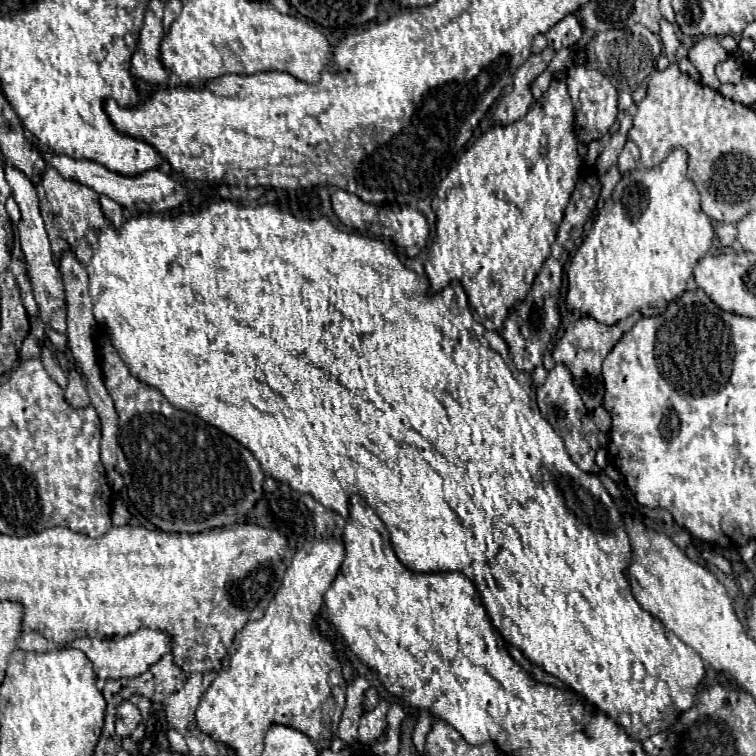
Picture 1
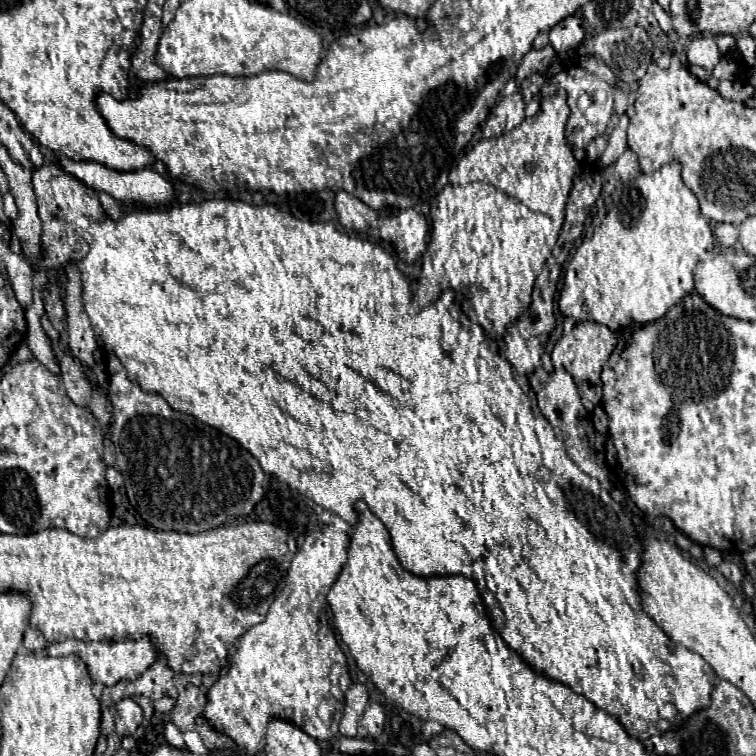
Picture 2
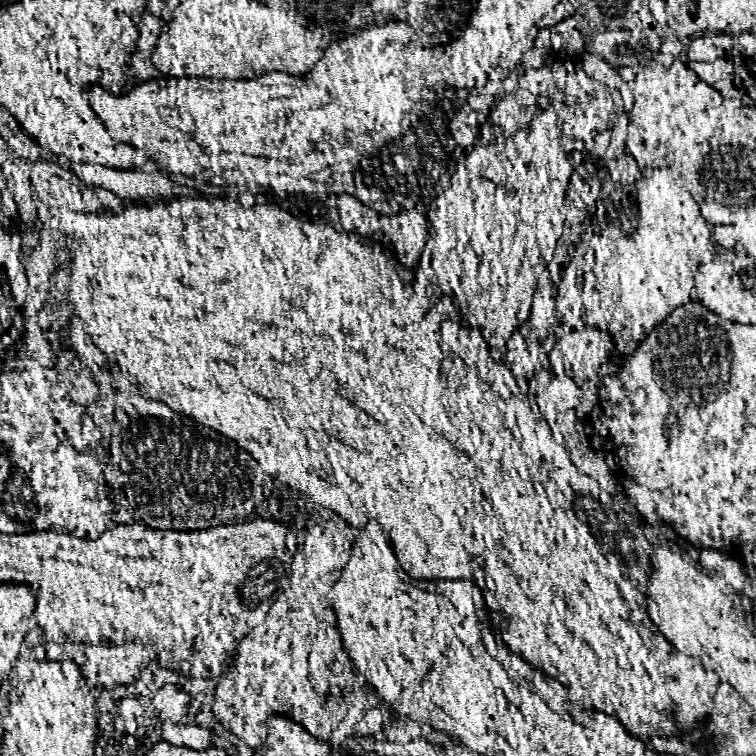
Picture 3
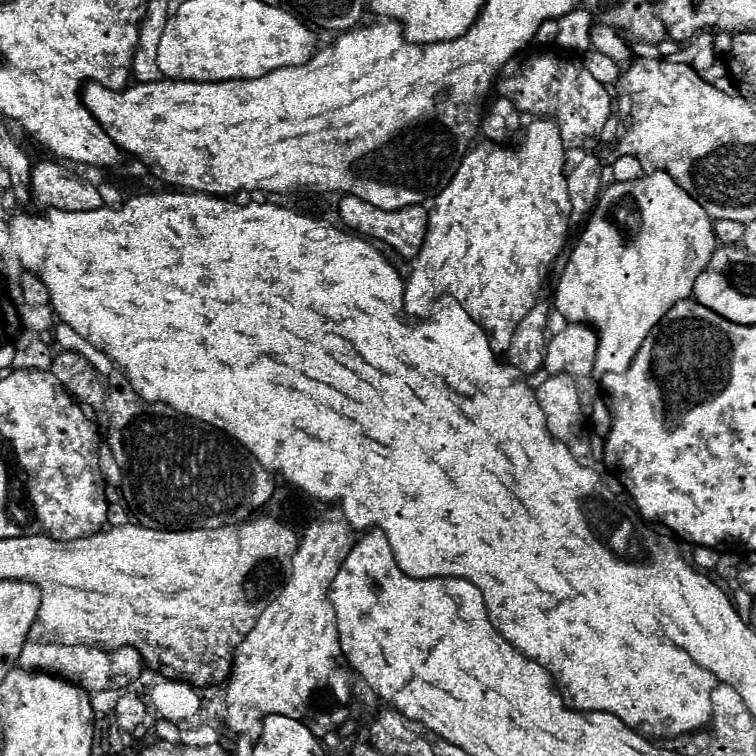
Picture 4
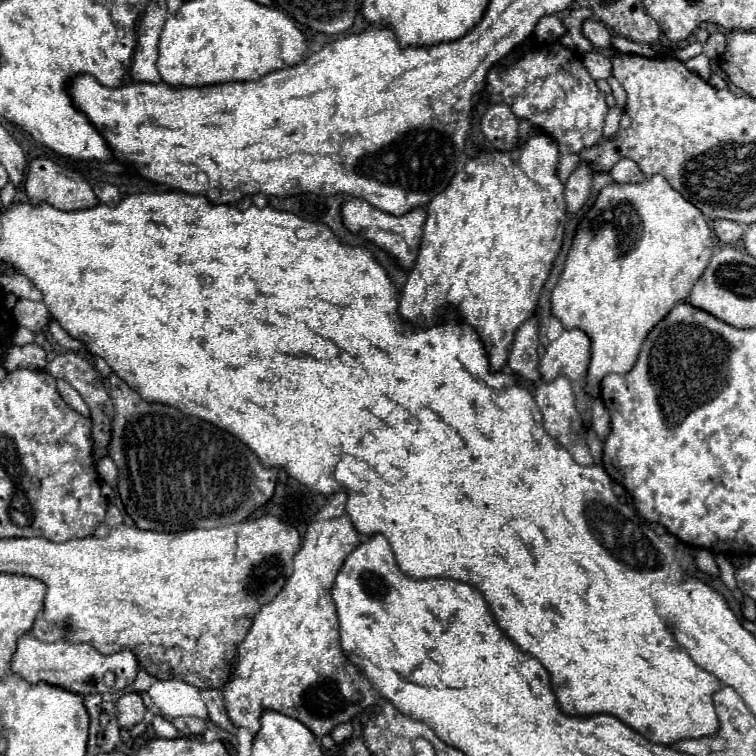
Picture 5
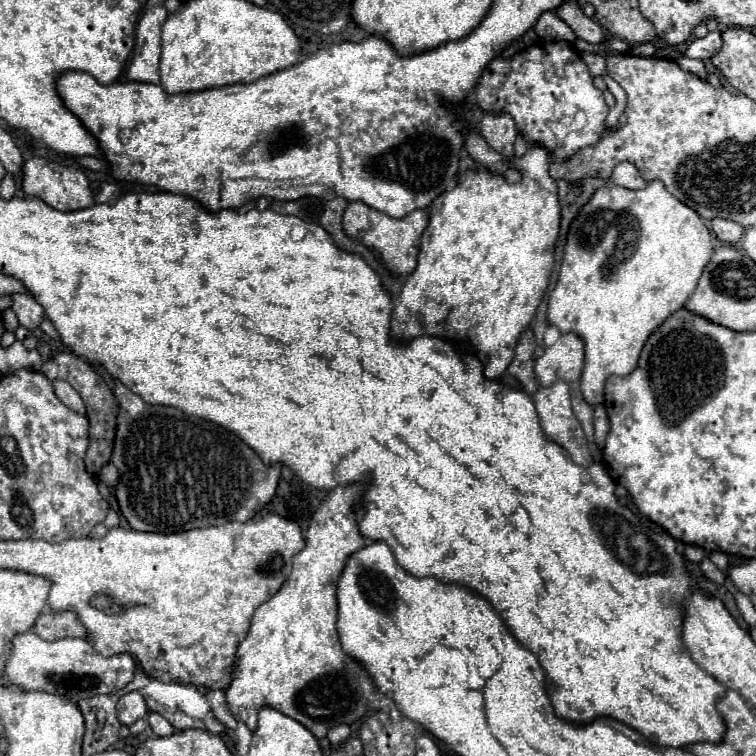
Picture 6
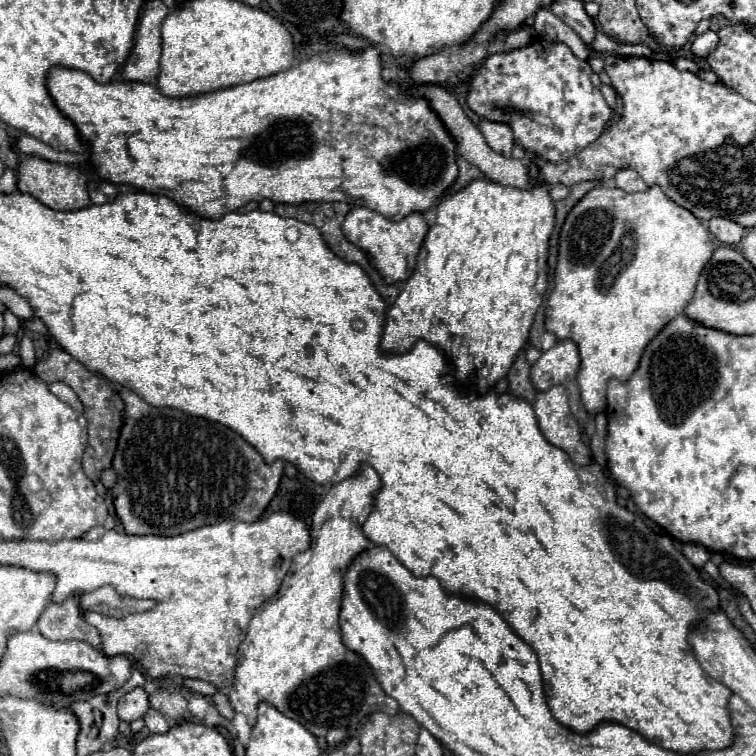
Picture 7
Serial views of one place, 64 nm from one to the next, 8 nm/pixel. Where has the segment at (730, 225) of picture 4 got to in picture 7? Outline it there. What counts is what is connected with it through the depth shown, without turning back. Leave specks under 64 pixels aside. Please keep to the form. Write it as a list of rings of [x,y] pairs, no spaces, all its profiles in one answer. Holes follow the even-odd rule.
[[[712,218],[708,222],[708,226],[710,226],[710,232],[716,236],[716,240],[720,240],[722,244],[734,246],[744,236],[744,228],[740,224],[736,224],[736,222],[728,220],[728,218]]]

